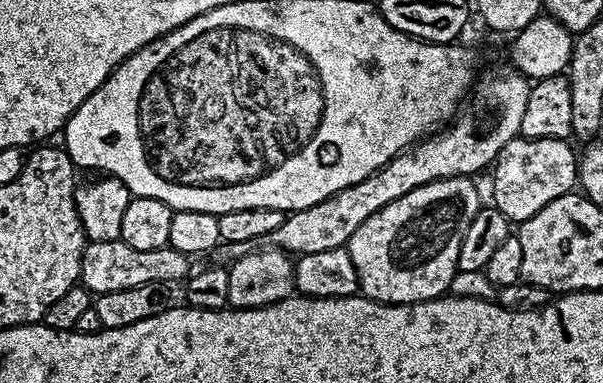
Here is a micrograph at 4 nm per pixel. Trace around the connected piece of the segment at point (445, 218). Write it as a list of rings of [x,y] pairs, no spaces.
[[[473,177],[445,178],[420,188],[412,188],[408,196],[384,204],[376,216],[368,216],[356,232],[352,232],[345,248],[356,264],[358,288],[365,297],[373,302],[384,302],[392,306],[409,306],[411,302],[427,302],[443,297],[449,291],[455,274],[458,273],[460,246],[464,244],[465,233],[478,211],[483,209],[484,201],[478,195],[478,186]]]

